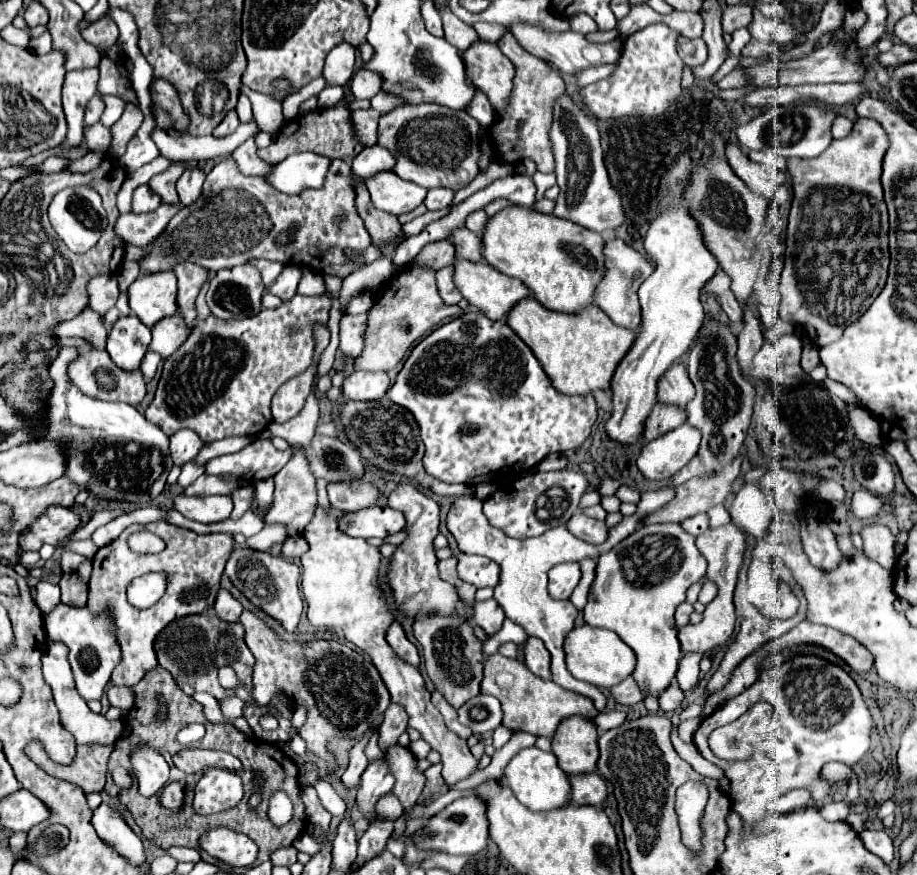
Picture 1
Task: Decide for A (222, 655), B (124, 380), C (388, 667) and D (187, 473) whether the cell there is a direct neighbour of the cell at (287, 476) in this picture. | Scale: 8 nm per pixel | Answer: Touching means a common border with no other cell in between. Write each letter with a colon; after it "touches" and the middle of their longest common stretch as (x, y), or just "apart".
A: apart
B: apart
C: touches (311, 520)
D: apart

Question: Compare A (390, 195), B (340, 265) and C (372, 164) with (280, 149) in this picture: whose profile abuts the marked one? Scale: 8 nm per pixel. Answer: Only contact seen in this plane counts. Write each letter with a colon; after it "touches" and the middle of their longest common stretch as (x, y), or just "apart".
A: apart
B: touches (340, 158)
C: touches (357, 154)

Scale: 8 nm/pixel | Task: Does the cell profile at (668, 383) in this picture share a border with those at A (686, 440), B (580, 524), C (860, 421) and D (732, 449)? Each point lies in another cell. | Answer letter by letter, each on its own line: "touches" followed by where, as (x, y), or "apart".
A: apart
B: apart
C: apart
D: touches (690, 382)

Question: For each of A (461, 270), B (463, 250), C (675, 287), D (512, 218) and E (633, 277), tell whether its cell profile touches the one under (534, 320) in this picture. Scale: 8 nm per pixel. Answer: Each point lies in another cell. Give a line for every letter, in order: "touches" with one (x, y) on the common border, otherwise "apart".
A: touches (515, 304)
B: apart
C: touches (620, 359)
D: touches (555, 310)
E: touches (612, 320)

